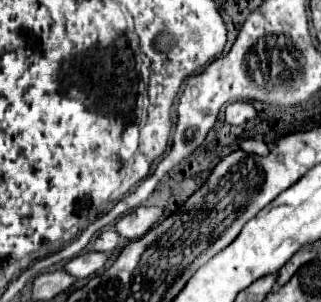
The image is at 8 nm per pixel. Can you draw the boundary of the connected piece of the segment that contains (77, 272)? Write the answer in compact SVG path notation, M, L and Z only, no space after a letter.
M86 251L74 259L70 259L64 267L66 273L70 273L74 279L86 279L90 277L92 273L100 271L106 261L108 261L108 253L98 253L98 251Z

